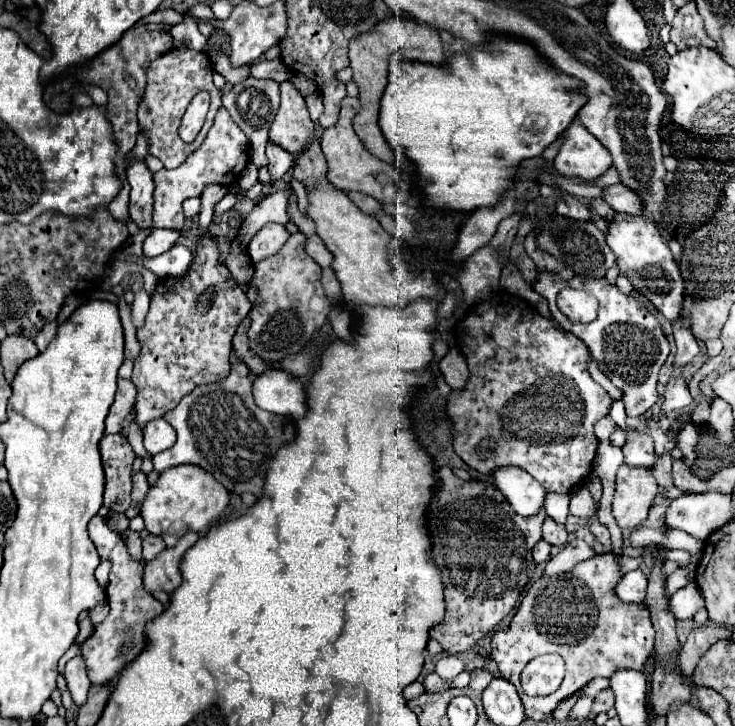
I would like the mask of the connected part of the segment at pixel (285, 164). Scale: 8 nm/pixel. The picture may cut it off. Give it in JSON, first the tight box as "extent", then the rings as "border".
{"extent":[266,141,294,181],"border":[[[272,141],[266,143],[266,155],[268,155],[268,161],[270,161],[268,171],[270,171],[270,175],[272,175],[272,181],[282,179],[284,173],[290,171],[292,165],[294,165],[294,155],[288,153],[288,151],[284,151],[282,147],[278,147],[278,145],[272,143]]]}

